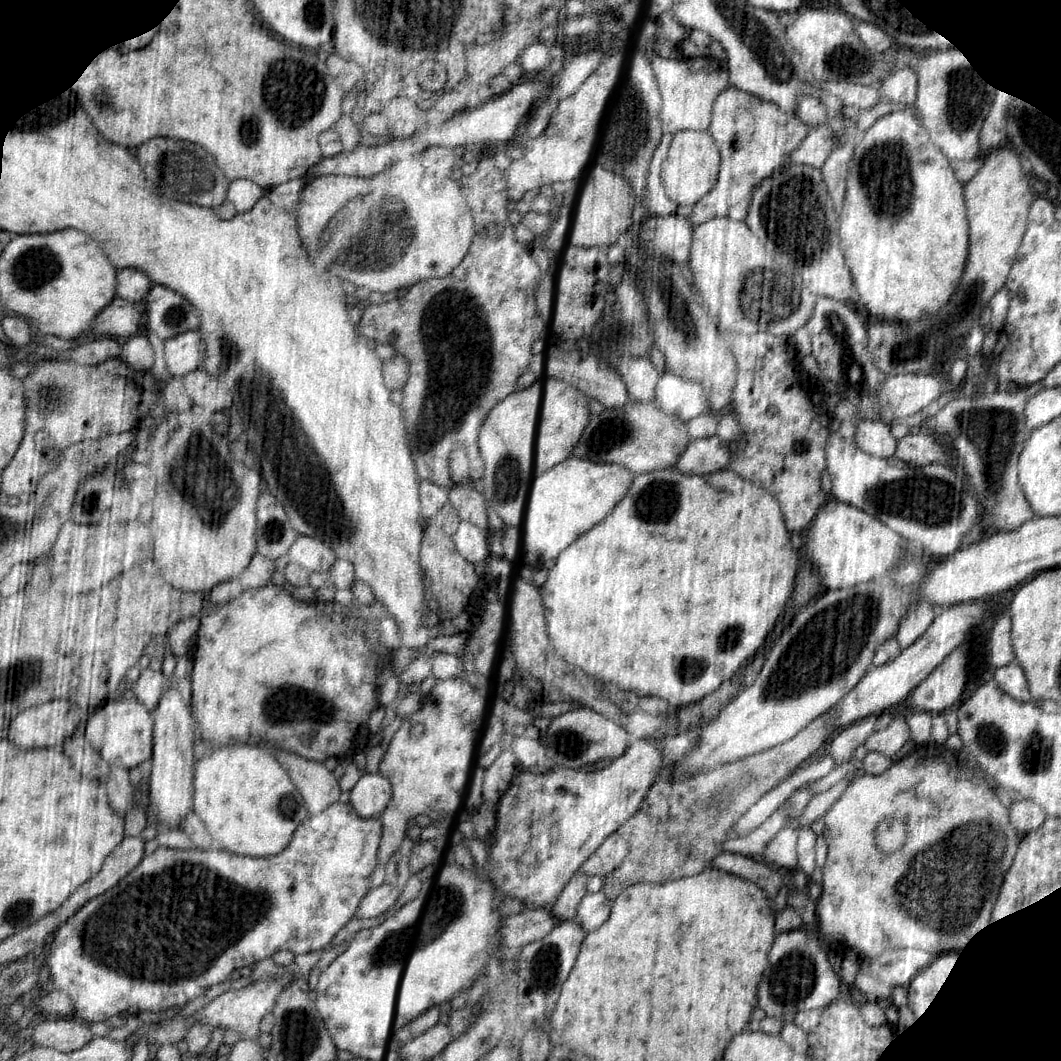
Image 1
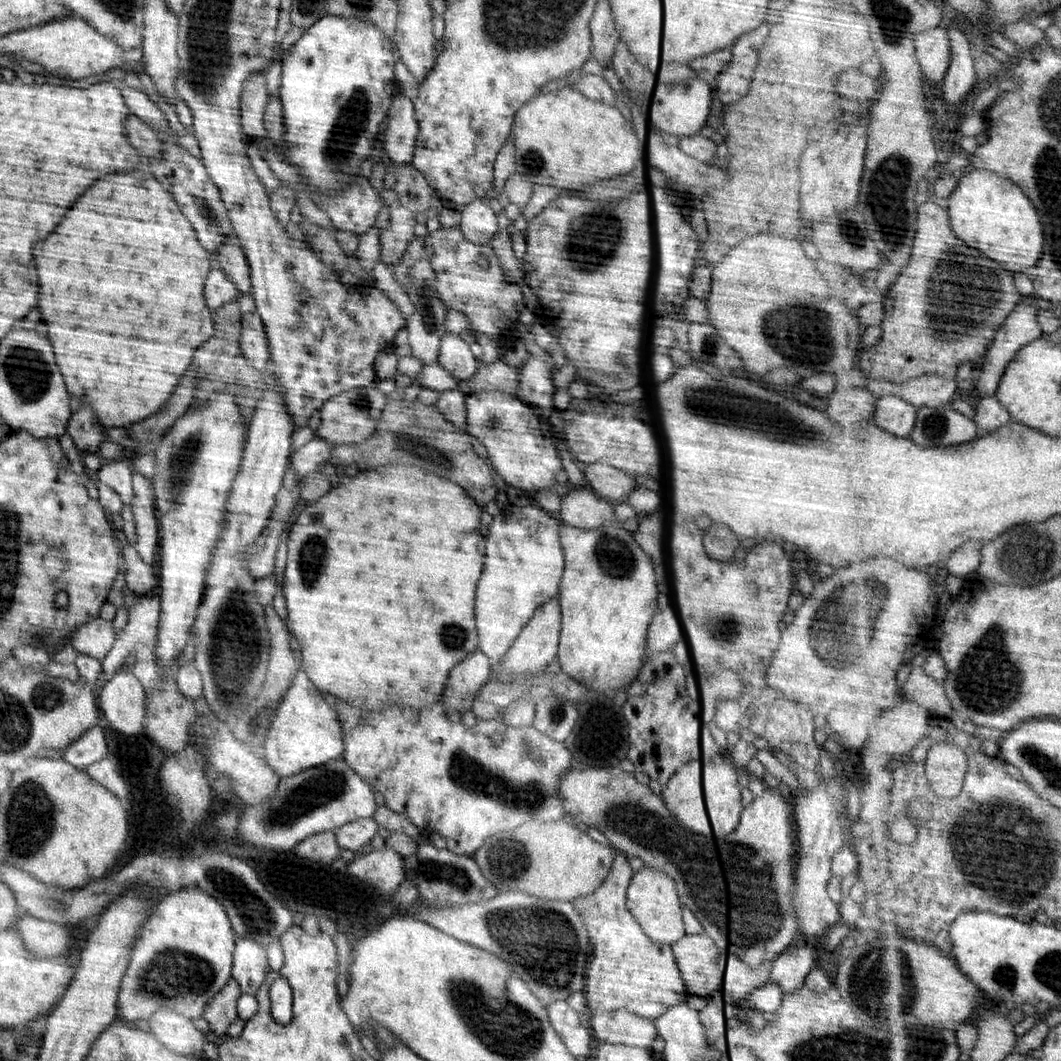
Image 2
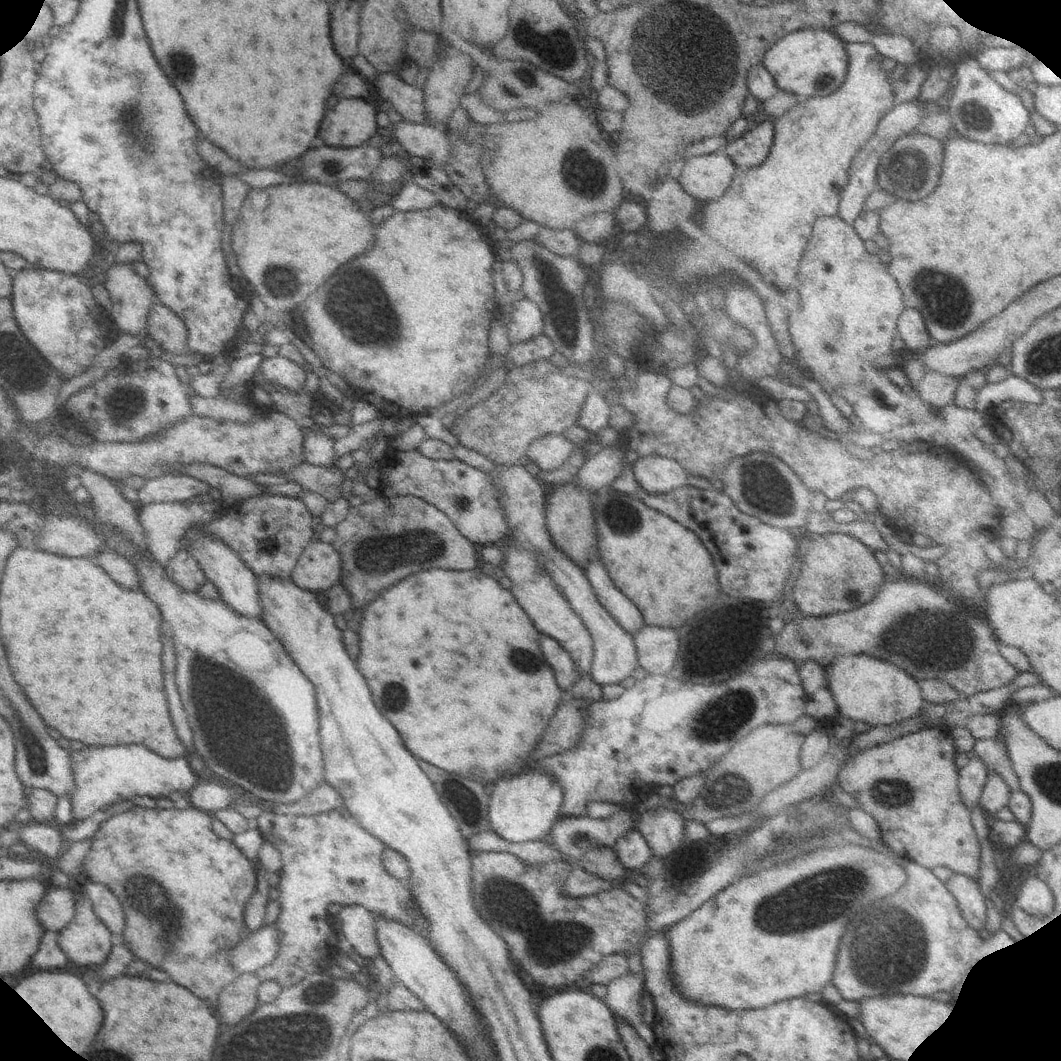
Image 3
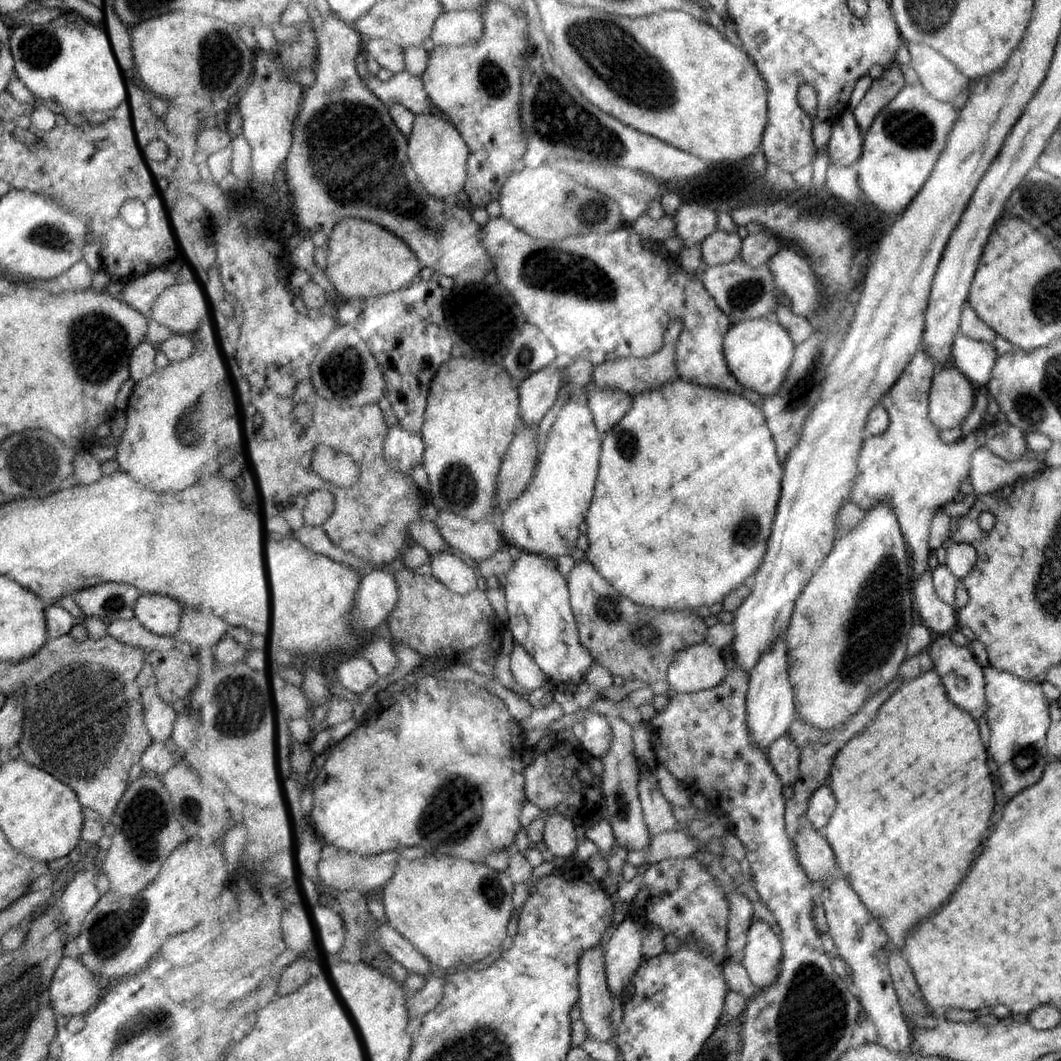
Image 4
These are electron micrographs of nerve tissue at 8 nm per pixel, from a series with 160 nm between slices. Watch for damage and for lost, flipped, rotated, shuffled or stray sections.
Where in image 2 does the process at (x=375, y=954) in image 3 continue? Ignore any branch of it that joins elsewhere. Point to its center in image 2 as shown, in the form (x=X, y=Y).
(x=120, y=700)

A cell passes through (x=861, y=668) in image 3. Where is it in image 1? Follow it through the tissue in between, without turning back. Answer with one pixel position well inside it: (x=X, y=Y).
(x=690, y=172)

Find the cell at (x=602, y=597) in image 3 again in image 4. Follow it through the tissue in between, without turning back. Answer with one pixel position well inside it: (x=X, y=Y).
(x=537, y=395)

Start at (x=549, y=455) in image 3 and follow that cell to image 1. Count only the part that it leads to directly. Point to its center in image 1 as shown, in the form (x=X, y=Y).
(x=470, y=541)

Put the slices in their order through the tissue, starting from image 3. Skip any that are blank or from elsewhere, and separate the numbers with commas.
3, 4, 2, 1

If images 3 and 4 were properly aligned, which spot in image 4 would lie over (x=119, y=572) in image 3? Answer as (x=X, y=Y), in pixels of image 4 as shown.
(x=819, y=825)

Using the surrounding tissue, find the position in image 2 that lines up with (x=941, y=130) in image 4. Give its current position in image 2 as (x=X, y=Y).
(x=155, y=963)

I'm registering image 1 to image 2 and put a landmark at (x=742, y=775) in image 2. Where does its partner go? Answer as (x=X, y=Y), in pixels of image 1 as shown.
(x=554, y=204)

